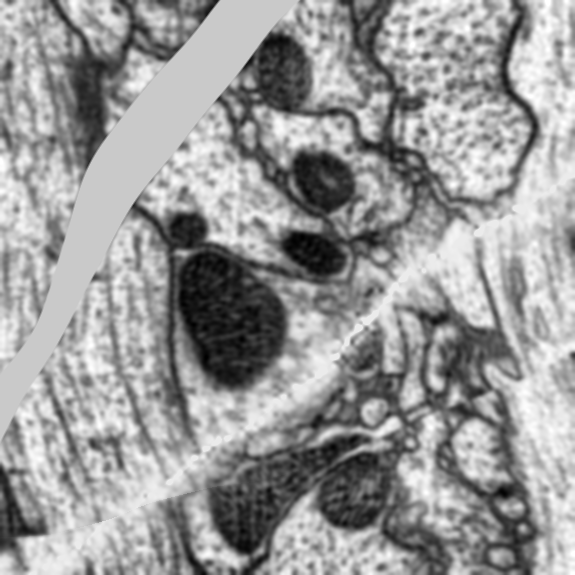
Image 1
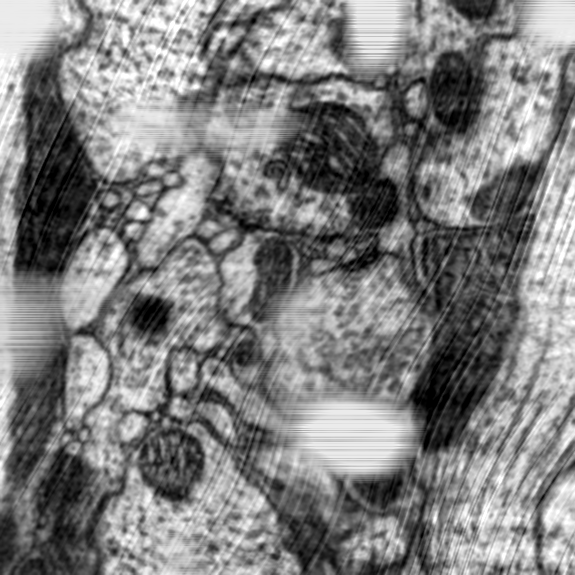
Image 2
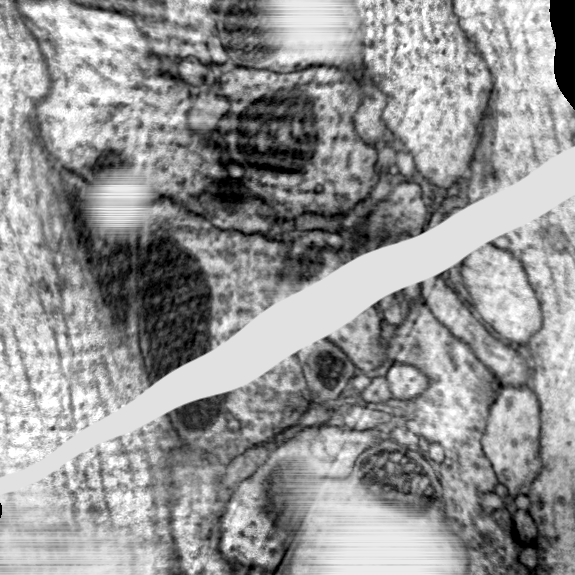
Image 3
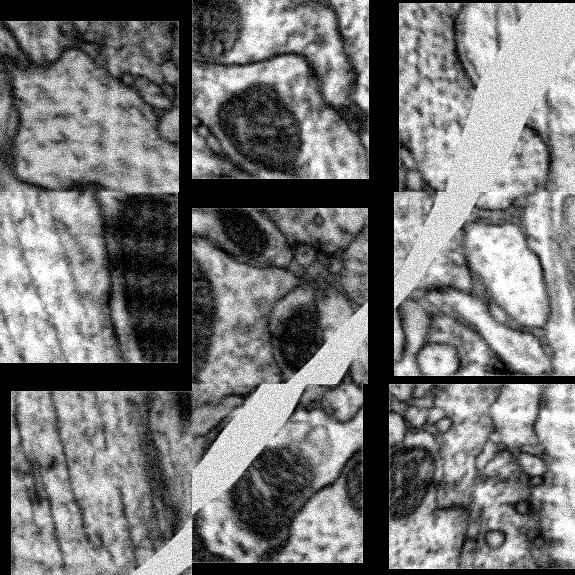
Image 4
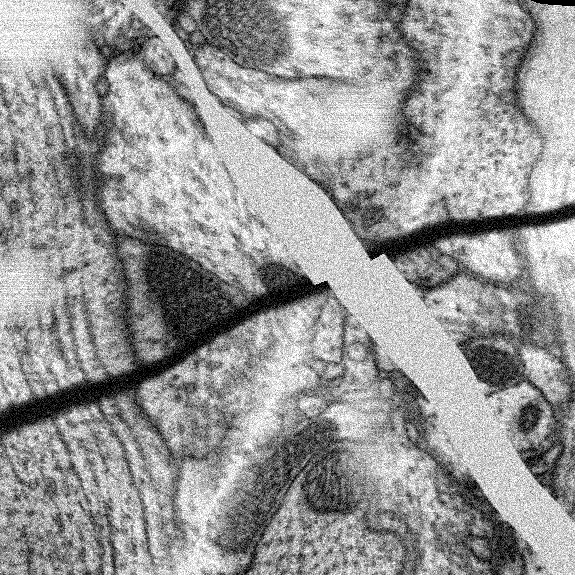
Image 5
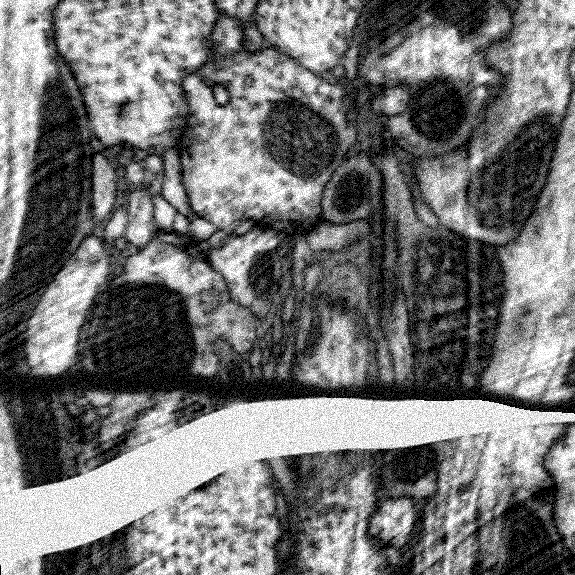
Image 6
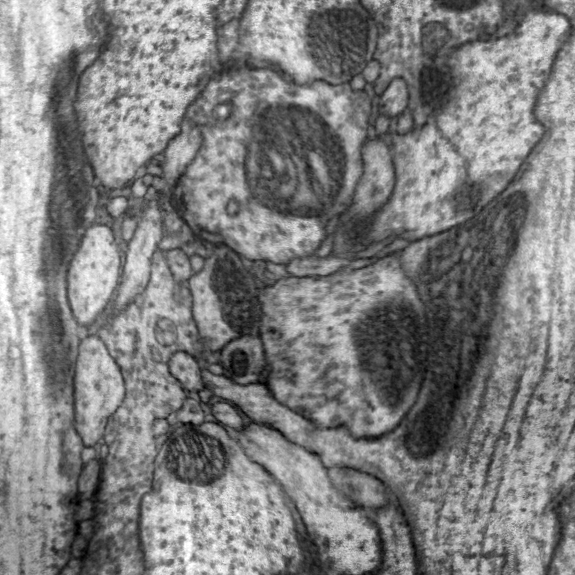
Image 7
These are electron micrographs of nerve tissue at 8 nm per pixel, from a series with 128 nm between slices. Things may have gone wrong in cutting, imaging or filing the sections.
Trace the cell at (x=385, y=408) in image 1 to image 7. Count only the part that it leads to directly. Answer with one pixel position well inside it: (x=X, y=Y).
(x=226, y=414)

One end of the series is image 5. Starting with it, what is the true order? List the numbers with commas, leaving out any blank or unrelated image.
5, 1, 4, 3, 7, 2, 6

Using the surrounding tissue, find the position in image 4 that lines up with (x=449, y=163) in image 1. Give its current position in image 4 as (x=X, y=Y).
(x=430, y=154)

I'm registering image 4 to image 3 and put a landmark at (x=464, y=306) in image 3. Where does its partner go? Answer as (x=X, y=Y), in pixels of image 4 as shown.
(x=483, y=296)

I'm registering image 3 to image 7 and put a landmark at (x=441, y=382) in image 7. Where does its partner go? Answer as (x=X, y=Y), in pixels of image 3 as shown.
(x=136, y=372)

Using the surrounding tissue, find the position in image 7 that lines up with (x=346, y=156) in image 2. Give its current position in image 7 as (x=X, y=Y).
(x=314, y=170)

